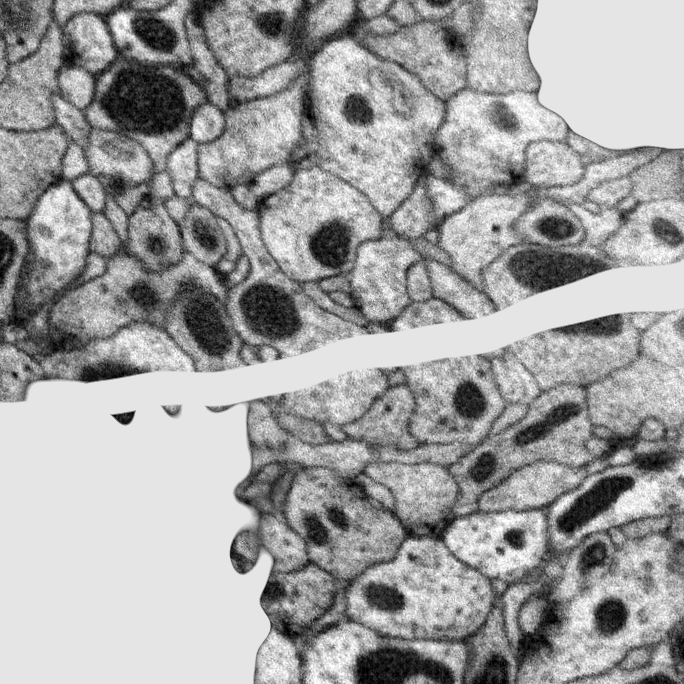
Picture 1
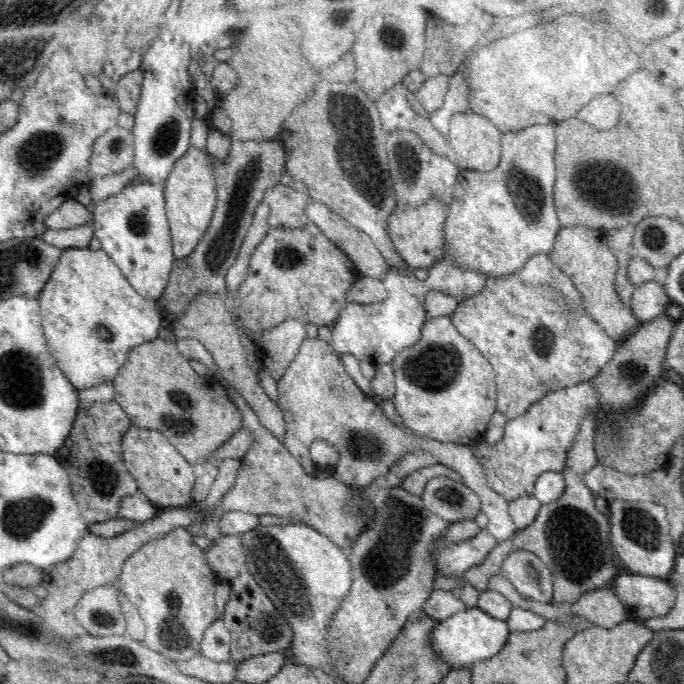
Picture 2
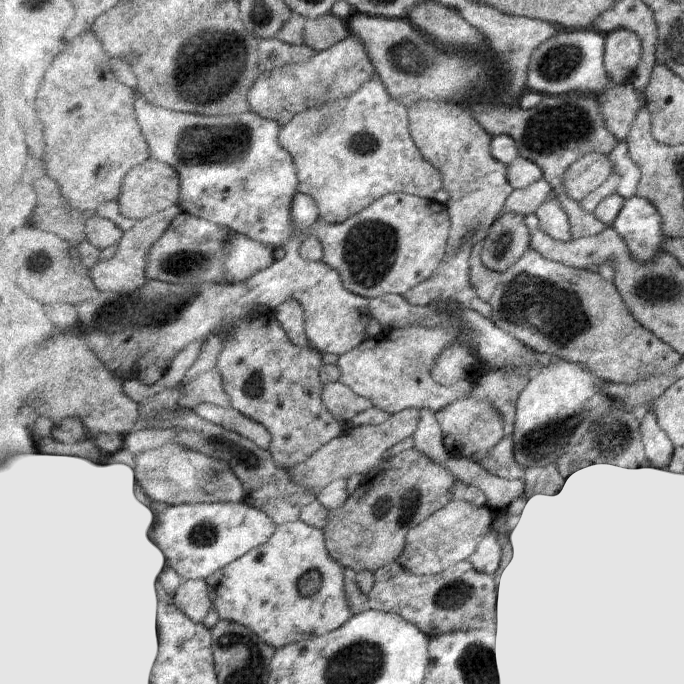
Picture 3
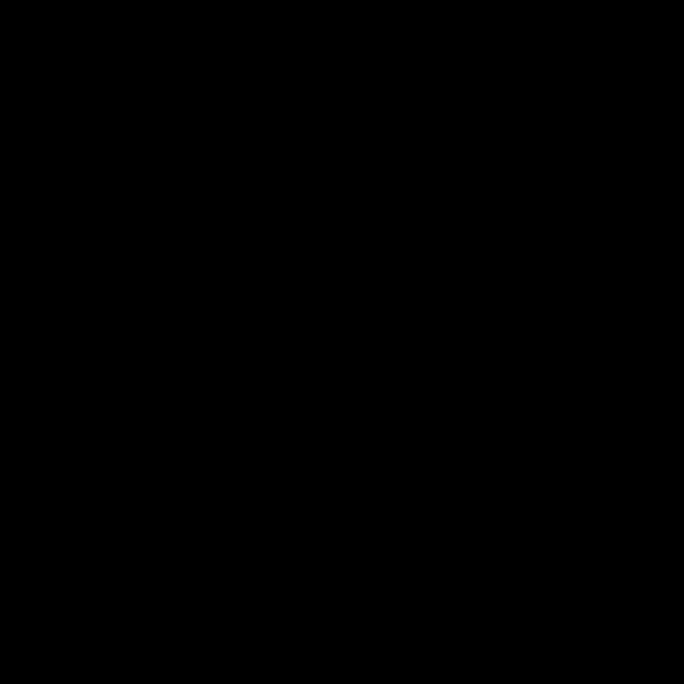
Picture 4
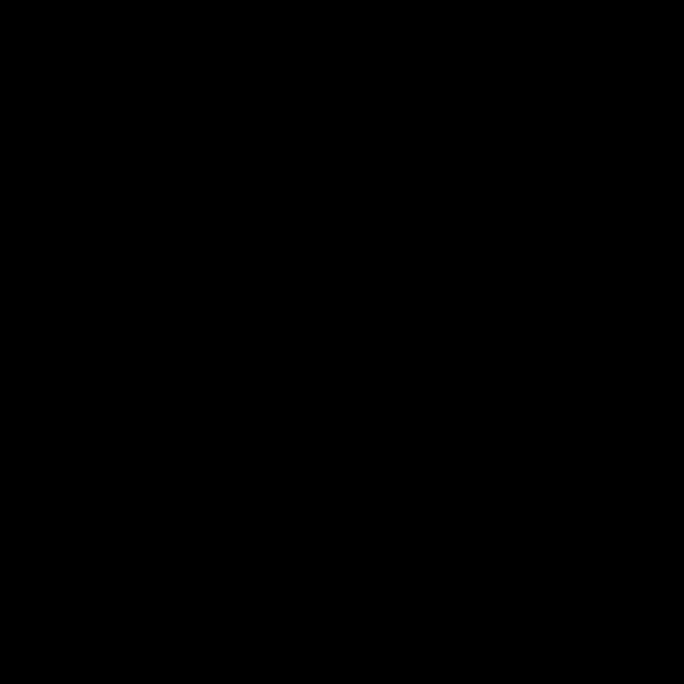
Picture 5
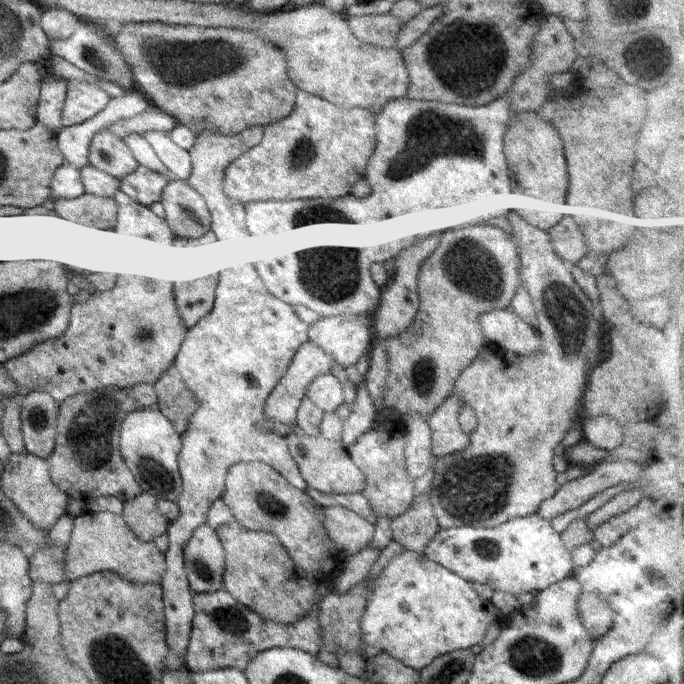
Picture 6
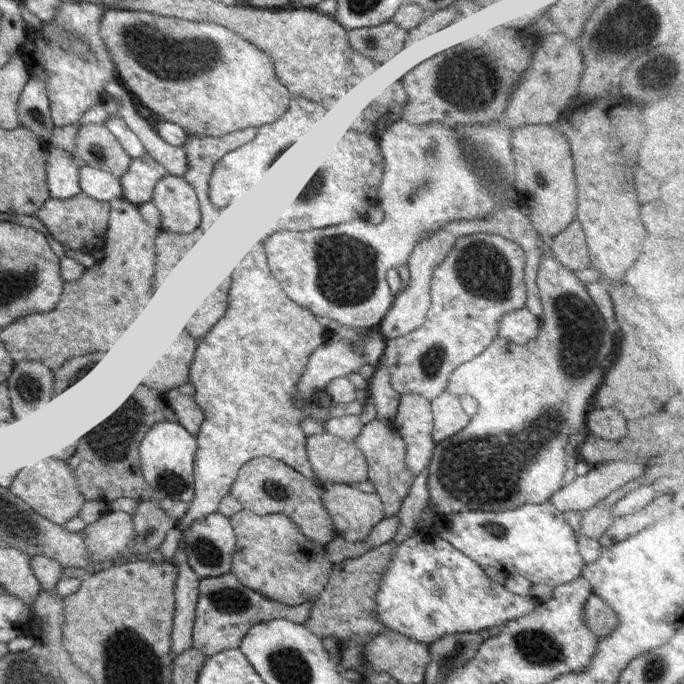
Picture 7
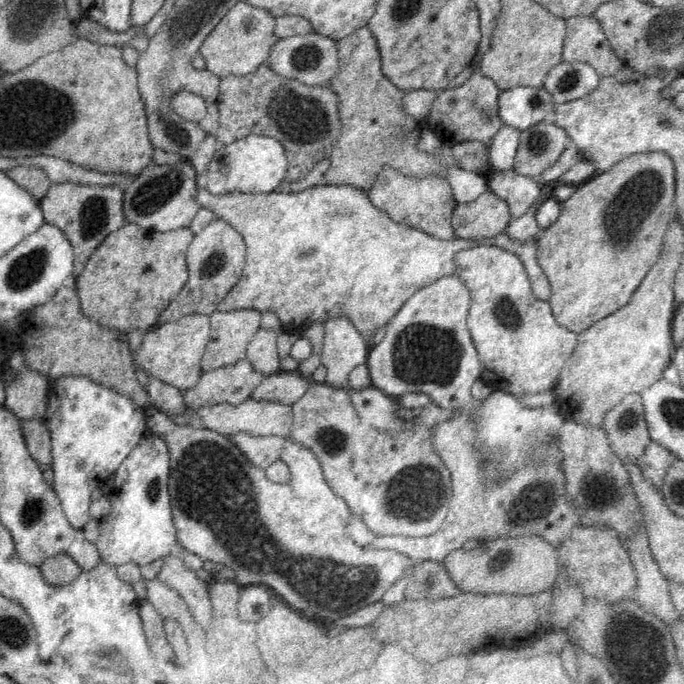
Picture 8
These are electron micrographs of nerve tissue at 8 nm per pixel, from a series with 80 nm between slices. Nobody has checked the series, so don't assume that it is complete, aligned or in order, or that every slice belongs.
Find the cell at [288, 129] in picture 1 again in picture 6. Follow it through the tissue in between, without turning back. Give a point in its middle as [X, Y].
[231, 359]

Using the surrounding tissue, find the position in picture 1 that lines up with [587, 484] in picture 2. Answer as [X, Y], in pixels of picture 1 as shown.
[206, 84]

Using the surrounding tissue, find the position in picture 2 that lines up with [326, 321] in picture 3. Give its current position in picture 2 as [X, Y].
[361, 325]

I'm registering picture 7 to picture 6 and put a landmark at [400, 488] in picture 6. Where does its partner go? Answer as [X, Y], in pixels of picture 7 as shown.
[403, 469]

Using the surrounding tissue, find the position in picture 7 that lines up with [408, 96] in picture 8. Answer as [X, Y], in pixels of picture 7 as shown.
[69, 286]

